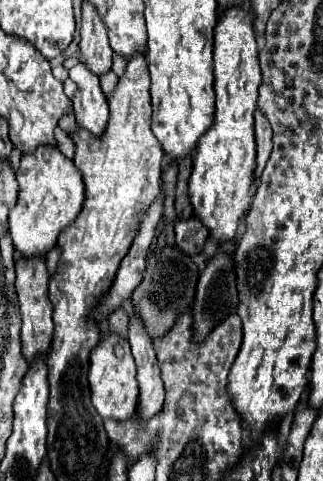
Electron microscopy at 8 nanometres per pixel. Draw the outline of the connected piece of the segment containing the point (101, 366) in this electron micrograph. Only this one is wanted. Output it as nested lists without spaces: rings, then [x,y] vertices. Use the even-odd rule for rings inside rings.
[[[116,333],[104,335],[104,339],[92,349],[88,383],[92,391],[92,405],[96,407],[102,419],[128,421],[134,417],[134,409],[138,401],[138,381],[136,381],[136,365],[132,361],[128,341],[124,341]]]

